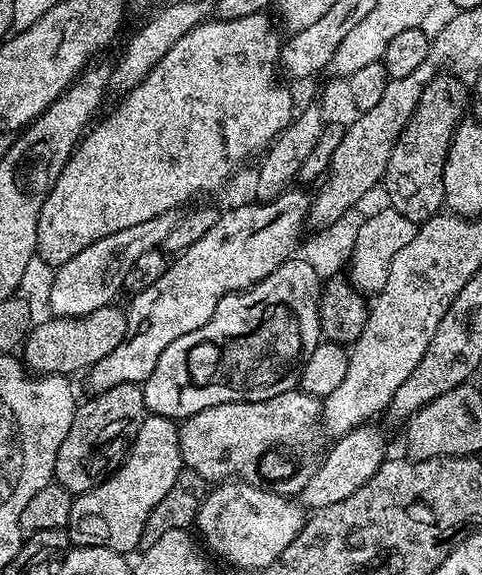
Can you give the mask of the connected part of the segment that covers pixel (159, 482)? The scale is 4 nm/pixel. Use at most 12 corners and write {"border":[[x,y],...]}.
{"border":[[148,415],[125,461],[74,497],[75,546],[139,548],[184,468],[172,417]]}

